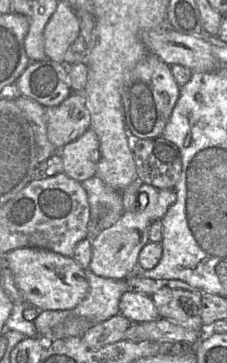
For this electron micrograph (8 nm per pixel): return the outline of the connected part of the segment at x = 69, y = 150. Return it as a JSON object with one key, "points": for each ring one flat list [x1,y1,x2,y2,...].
{"points":[[91,128,66,144,58,152,63,160,63,173,80,183,93,177,97,171,97,163,91,160,91,154,99,146,98,137]]}

